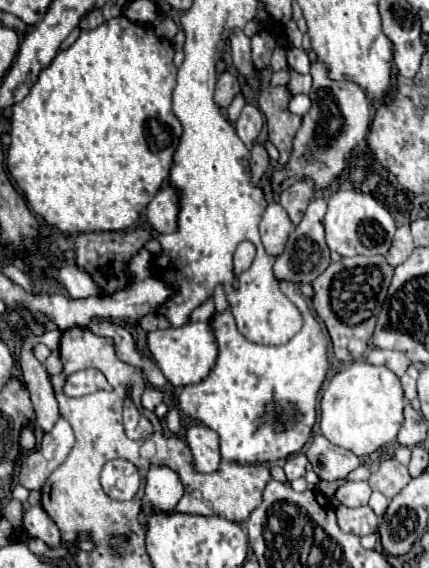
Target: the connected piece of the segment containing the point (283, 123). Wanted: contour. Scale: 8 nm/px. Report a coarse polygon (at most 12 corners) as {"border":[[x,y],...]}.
{"border":[[267,85],[257,103],[267,117],[267,139],[291,157],[301,117],[287,107],[291,91]]}

